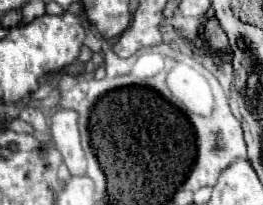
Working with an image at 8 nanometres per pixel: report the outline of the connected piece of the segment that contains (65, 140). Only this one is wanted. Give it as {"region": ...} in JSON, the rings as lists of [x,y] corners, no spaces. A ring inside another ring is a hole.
{"region":[[[59,108],[51,114],[51,132],[55,148],[61,152],[67,168],[71,174],[85,174],[87,172],[87,160],[85,152],[81,148],[81,136],[79,136],[79,114],[75,110]]]}

